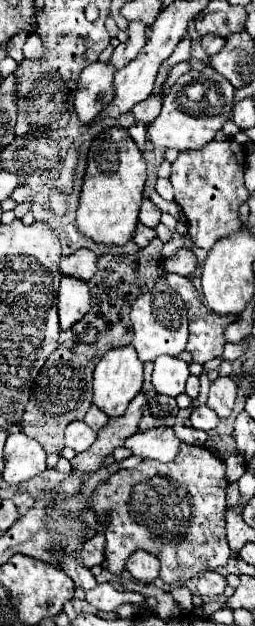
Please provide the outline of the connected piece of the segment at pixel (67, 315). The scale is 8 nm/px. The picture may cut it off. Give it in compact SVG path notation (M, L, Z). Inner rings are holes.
M63 276L57 292L57 308L61 330L67 330L71 324L81 320L91 308L89 282L75 280L75 276Z

